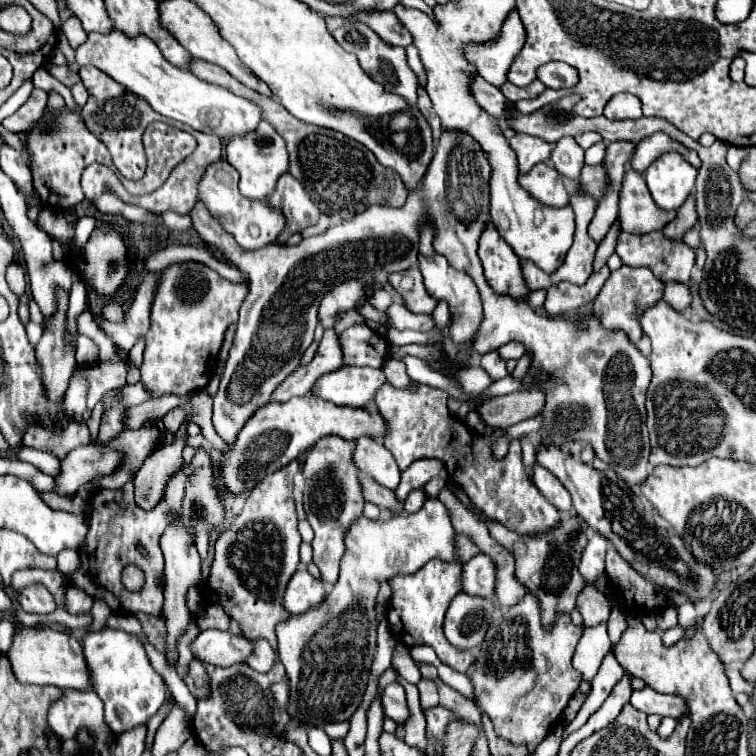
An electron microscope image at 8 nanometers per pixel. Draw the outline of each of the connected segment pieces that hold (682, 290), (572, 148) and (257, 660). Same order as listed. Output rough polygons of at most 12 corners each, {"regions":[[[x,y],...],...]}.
{"regions":[[[678,282],[666,284],[664,300],[674,310],[690,304],[690,290]],[[574,138],[556,142],[550,156],[566,178],[578,178],[584,150]],[[254,640],[250,668],[270,672],[276,652],[266,640]]]}

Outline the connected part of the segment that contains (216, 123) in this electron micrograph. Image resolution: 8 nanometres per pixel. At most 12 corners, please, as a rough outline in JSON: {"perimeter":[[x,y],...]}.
{"perimeter":[[90,32],[98,66],[158,114],[222,140],[262,110],[170,64],[146,36]]}

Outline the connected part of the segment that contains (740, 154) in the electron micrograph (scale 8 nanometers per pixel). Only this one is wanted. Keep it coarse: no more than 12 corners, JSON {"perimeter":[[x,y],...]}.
{"perimeter":[[744,146],[728,148],[728,164],[738,170],[740,162],[748,156]]}

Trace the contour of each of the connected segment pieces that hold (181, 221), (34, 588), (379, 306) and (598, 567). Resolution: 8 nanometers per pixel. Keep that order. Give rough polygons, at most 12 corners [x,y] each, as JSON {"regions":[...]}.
{"regions":[[[164,212],[160,218],[170,230],[188,230],[190,216]],[[32,584],[18,592],[24,612],[50,614],[56,602],[46,586]],[[384,288],[368,300],[376,310],[386,310],[392,294]],[[592,534],[578,570],[594,582],[604,574],[606,538]]]}

